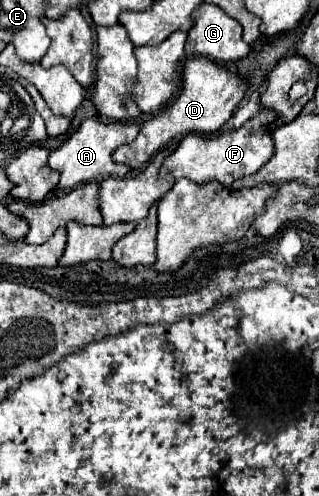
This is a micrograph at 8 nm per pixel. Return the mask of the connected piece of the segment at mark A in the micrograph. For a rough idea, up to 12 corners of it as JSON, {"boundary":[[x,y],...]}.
{"boundary":[[85,119],[51,153],[59,189],[131,167],[111,153],[135,141],[137,121]]}

